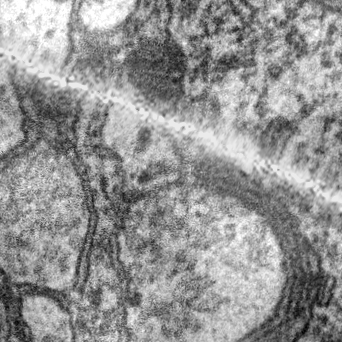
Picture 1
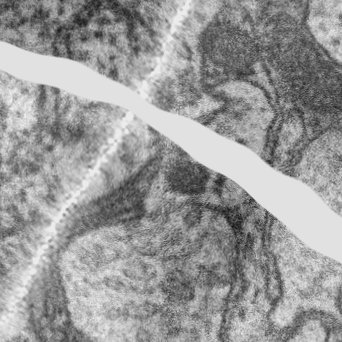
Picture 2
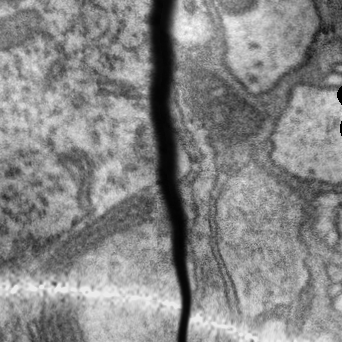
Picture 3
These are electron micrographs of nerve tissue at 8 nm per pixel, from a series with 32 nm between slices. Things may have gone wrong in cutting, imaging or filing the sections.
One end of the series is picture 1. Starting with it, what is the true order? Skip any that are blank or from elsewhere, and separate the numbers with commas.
1, 3, 2

